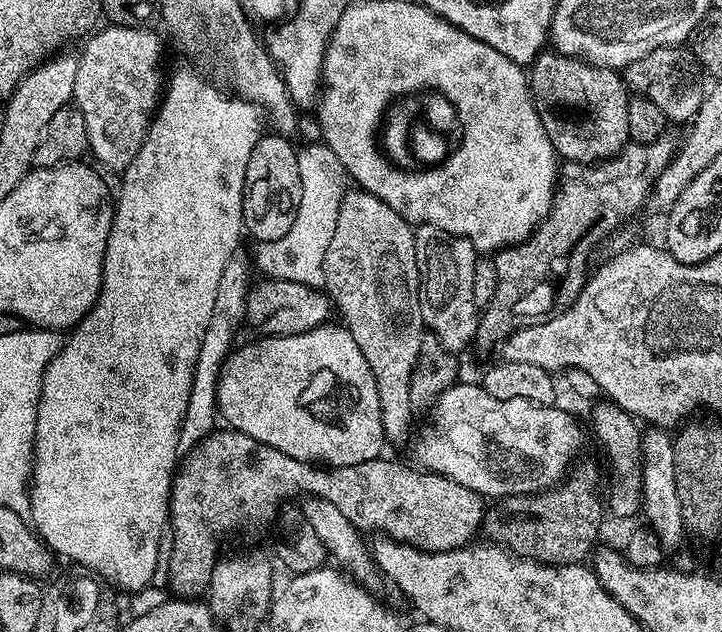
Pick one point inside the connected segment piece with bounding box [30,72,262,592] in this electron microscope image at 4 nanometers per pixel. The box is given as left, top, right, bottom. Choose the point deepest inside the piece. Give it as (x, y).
(112, 402)

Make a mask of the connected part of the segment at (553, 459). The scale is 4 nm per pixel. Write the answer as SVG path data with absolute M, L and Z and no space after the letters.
M457 382L447 388L432 405L430 415L433 422L440 425L436 429L426 429L424 436L417 438L412 448L416 455L415 463L429 472L448 476L485 498L528 496L531 492L553 488L568 475L570 465L581 455L580 447L584 444L579 422L570 413L556 407L541 406L535 400L522 398L499 400L494 398L494 394L486 394L479 383Z

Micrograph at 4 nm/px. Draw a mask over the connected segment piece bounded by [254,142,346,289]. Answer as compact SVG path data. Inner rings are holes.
M323 142L308 144L299 149L298 174L301 176L301 198L293 225L277 241L262 241L255 245L255 267L273 280L302 282L308 288L324 288L322 262L326 262L326 250L330 238L334 238L334 226L338 226L338 210L346 191L345 173L337 164L334 154Z

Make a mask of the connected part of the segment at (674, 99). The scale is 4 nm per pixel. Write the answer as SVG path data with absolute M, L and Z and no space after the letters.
M673 46L650 50L650 54L638 58L638 62L623 69L622 75L625 85L635 95L648 96L660 107L662 114L666 114L669 122L687 125L695 120L700 103L706 95L705 89L703 87L700 89L700 84L696 81L695 71L697 72L697 69L694 67L693 57L683 47Z

